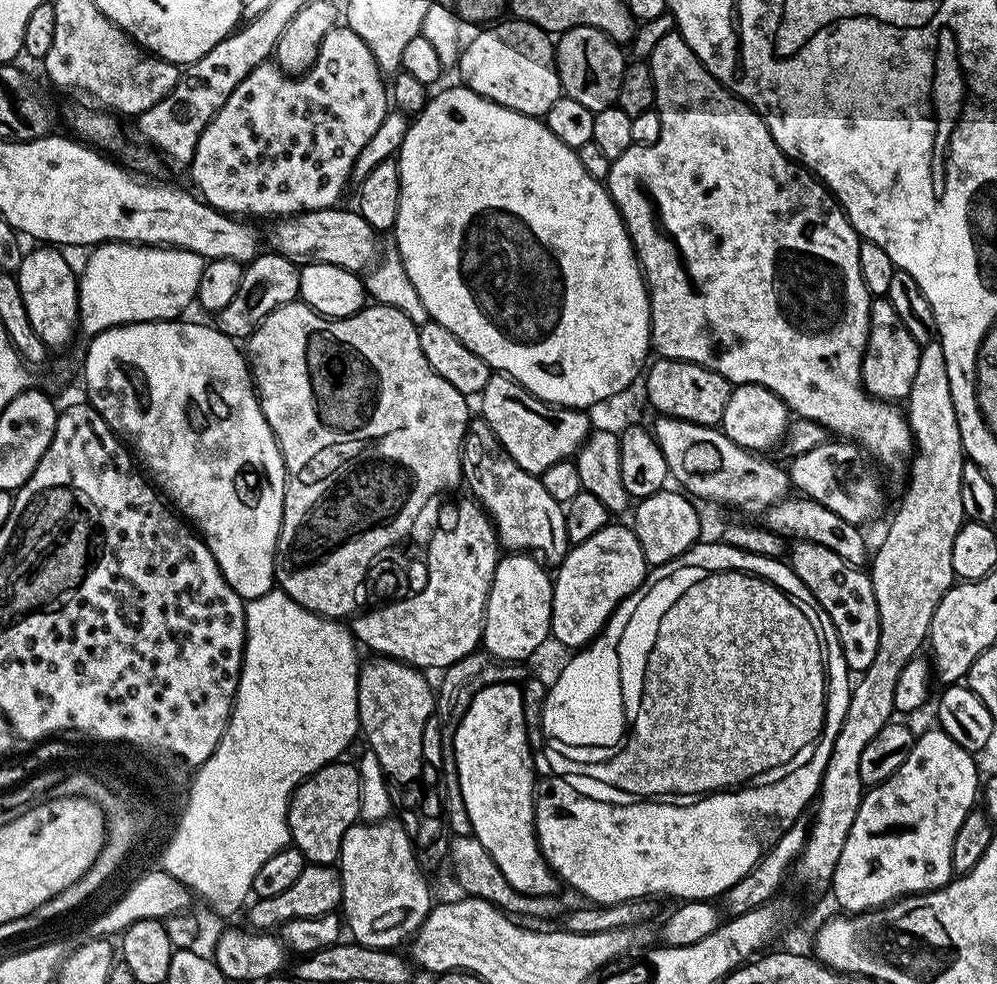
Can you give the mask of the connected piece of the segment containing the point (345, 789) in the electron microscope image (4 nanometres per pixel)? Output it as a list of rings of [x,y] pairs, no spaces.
[[[329,762],[297,786],[288,802],[288,835],[310,864],[335,865],[346,830],[360,814],[360,770],[355,763]]]

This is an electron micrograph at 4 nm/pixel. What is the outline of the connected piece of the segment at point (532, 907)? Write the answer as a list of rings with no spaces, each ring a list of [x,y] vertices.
[[[453,835],[448,846],[448,860],[450,868],[452,864],[453,870],[456,871],[456,880],[460,883],[461,890],[464,891],[461,893],[469,897],[490,902],[495,908],[502,909],[513,918],[529,916],[532,920],[552,920],[556,915],[557,917],[561,915],[559,895],[531,896],[514,890],[514,886],[510,886],[506,878],[502,878],[502,870],[498,870],[498,862],[494,862],[494,858],[486,854],[482,842],[478,842],[473,835]]]

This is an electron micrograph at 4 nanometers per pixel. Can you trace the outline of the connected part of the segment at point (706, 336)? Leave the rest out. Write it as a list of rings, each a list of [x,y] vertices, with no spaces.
[[[679,31],[666,34],[654,46],[646,63],[652,68],[656,91],[654,107],[662,118],[662,134],[658,134],[658,142],[645,148],[641,144],[633,144],[630,150],[626,150],[626,154],[622,154],[622,158],[613,160],[606,187],[616,203],[616,209],[620,211],[620,217],[624,219],[628,237],[632,240],[636,258],[640,262],[648,286],[652,348],[660,351],[657,353],[663,359],[685,360],[714,370],[733,386],[757,384],[768,388],[788,407],[789,413],[810,418],[828,429],[833,437],[843,438],[859,446],[886,471],[903,473],[914,455],[912,427],[908,425],[908,417],[901,409],[900,412],[896,409],[899,407],[895,403],[873,396],[862,379],[864,347],[868,344],[870,310],[874,298],[866,290],[866,282],[862,282],[862,270],[858,266],[861,237],[852,229],[844,209],[836,201],[836,197],[804,165],[791,160],[777,146],[763,118],[747,102],[729,92],[723,84],[719,84],[714,74],[710,74],[710,70],[702,66],[702,62],[696,57],[694,50],[690,50]]]

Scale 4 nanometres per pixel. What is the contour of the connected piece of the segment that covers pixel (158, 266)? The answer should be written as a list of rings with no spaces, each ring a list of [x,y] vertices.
[[[97,244],[91,249],[84,272],[79,273],[80,285],[80,323],[78,325],[85,337],[91,338],[100,332],[117,328],[123,324],[154,322],[155,320],[178,320],[196,300],[198,282],[202,278],[205,259],[185,248],[166,248],[142,244]]]

